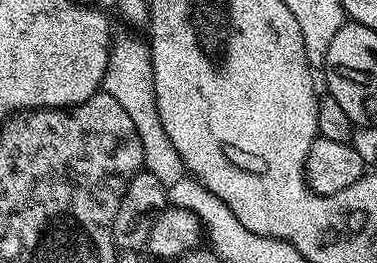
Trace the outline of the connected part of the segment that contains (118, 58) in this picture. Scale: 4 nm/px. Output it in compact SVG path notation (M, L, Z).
M117 36L108 50L108 66L104 76L103 92L109 93L118 104L125 109L126 115L134 123L138 131L138 139L142 139L144 152L144 169L150 175L155 175L158 183L166 187L178 183L178 179L186 176L182 163L182 155L174 151L174 143L170 143L170 135L162 127L158 119L158 107L154 95L154 71L152 70L152 52L148 49L148 42L143 36L120 37Z

